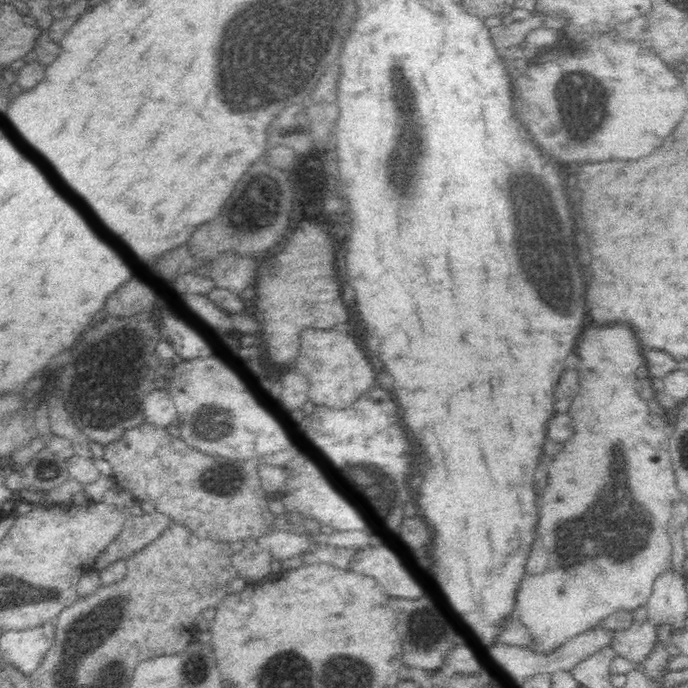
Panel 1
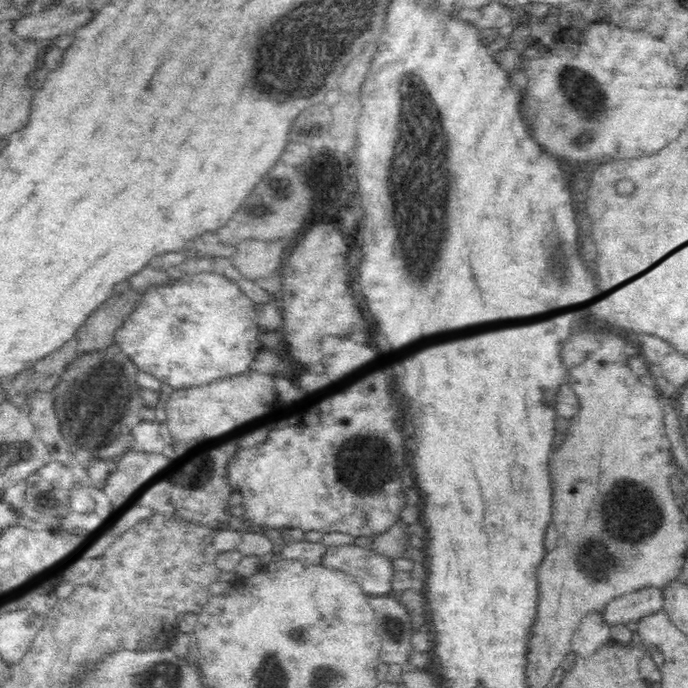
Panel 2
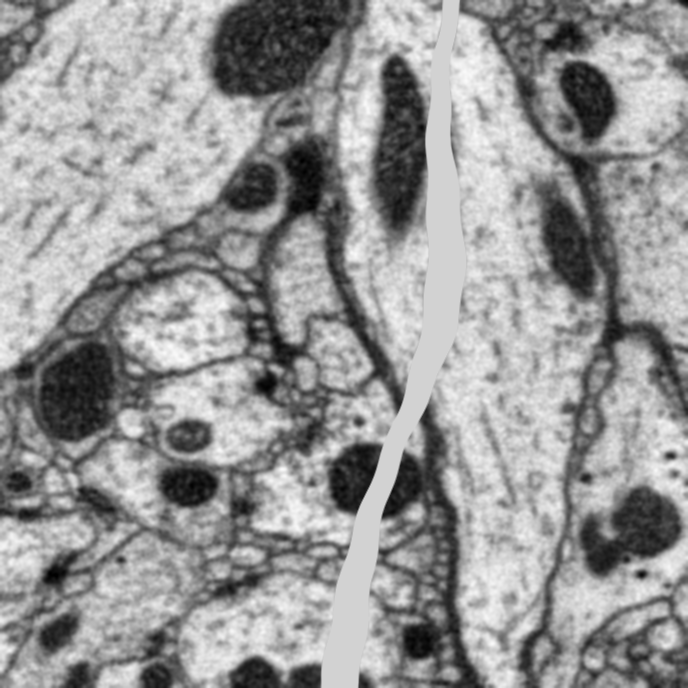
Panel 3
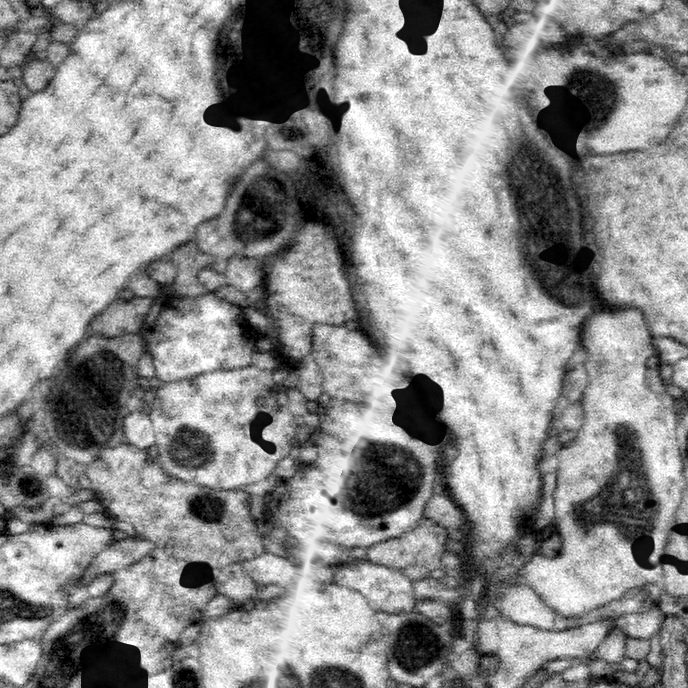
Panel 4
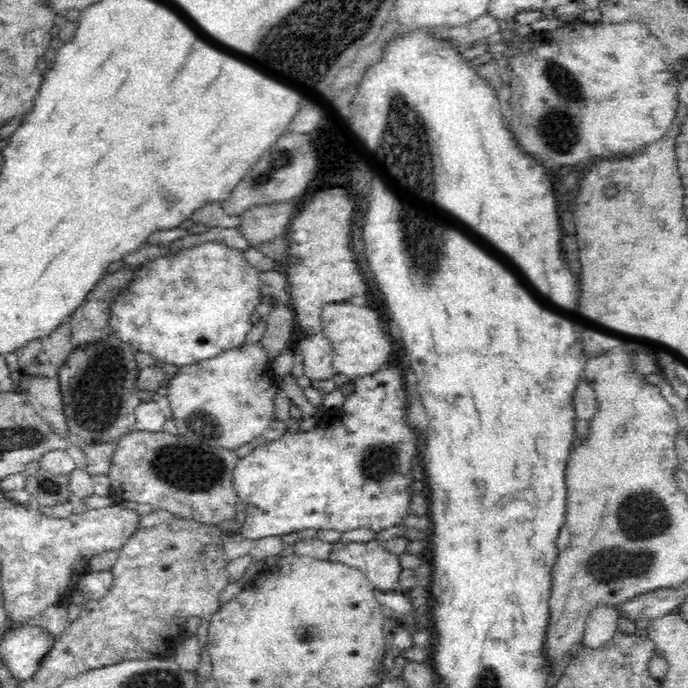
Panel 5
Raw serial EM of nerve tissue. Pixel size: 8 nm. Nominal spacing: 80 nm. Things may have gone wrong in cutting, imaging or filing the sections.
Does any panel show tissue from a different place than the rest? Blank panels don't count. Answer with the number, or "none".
none

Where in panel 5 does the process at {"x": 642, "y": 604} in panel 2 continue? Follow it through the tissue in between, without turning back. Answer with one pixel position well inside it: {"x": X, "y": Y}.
{"x": 663, "y": 601}

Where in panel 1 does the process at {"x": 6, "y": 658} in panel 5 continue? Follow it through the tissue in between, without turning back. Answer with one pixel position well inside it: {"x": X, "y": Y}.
{"x": 26, "y": 649}

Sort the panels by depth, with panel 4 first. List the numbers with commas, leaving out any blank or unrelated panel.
4, 1, 3, 2, 5

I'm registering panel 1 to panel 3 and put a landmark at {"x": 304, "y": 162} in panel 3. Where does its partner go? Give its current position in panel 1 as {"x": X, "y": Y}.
{"x": 308, "y": 170}

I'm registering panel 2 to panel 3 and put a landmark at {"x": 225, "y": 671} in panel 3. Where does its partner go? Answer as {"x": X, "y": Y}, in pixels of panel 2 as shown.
{"x": 241, "y": 666}

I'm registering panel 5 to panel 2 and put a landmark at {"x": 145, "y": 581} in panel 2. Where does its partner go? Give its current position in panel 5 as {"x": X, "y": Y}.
{"x": 154, "y": 592}

